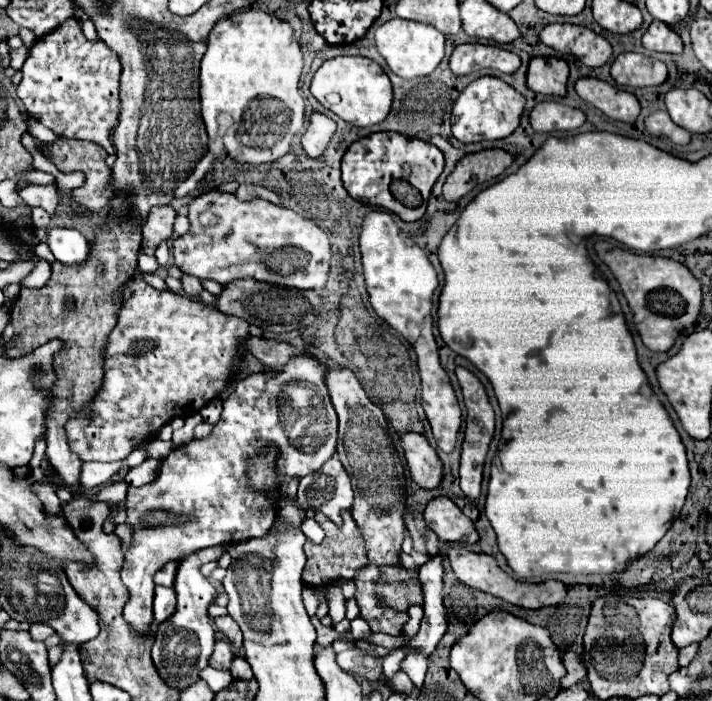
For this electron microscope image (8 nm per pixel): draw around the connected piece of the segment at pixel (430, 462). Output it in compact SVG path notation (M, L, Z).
M407 432L401 436L401 448L411 480L425 490L437 488L443 478L443 464L427 438L423 434Z

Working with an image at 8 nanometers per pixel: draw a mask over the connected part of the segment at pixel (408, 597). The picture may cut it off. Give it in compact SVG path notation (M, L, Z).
M403 564L379 566L377 592L379 604L397 612L407 612L411 604L423 606L423 588L417 572L409 572Z

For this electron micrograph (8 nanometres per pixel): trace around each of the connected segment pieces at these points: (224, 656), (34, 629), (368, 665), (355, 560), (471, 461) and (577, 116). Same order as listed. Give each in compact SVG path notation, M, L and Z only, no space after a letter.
M219 640L209 658L209 666L217 668L217 670L229 670L231 660L233 660L233 646L227 640Z
M31 624L29 634L31 634L31 638L35 638L35 640L41 640L41 642L43 642L47 636L53 636L53 634L55 634L55 630L53 630L51 626L47 626L47 624Z
M357 648L339 652L335 660L337 660L337 664L343 670L347 670L351 674L357 674L357 676L361 676L365 680L377 680L379 678L379 672L383 672L383 668L381 668L383 658L377 658L375 660L375 658L367 656L367 654L363 654L361 650L357 650Z
M343 510L341 518L343 518L343 524L335 526L331 520L327 520L327 516L323 516L319 512L315 514L315 520L319 522L319 526L325 530L327 536L321 544L313 544L313 542L307 540L307 546L305 546L307 564L305 564L305 570L303 570L303 582L307 586L321 588L321 586L327 586L329 582L335 582L339 578L355 578L359 568L363 568L367 564L367 552L365 552L365 546L363 546L363 538L359 534L355 520L351 518L351 512Z
M455 368L461 392L463 392L463 402L467 408L467 428L465 428L465 440L463 440L463 452L461 452L461 490L465 492L467 498L475 500L479 498L481 492L481 480L483 480L483 464L485 464L485 456L489 450L489 442L493 438L493 430L495 430L495 412L487 400L485 388L483 384L467 370L467 368Z
M539 102L529 114L529 124L537 132L575 130L583 126L583 122L585 122L585 114L581 110L559 102Z

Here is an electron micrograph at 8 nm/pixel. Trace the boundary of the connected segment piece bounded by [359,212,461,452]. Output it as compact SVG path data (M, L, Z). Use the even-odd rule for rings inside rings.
M369 212L361 224L359 252L365 274L365 286L369 302L375 312L399 334L407 338L417 354L417 368L421 376L421 406L431 424L437 446L443 452L453 452L457 432L461 426L461 408L445 370L439 364L437 344L433 338L431 318L431 296L437 288L437 274L427 254L415 244L412 238L400 231L387 212Z

